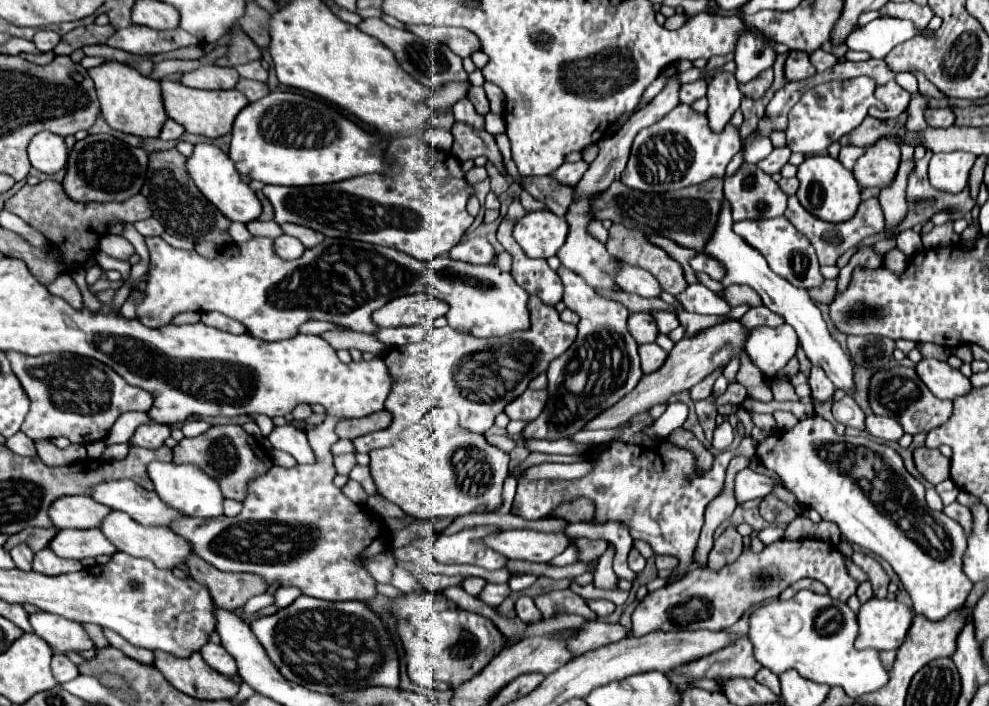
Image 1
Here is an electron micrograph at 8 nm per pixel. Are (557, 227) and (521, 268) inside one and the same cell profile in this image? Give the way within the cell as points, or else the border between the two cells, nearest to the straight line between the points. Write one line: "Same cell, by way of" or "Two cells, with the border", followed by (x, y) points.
Two cells, with the border (515, 222), (512, 235), (516, 243), (522, 248), (522, 251), (530, 257), (547, 260)

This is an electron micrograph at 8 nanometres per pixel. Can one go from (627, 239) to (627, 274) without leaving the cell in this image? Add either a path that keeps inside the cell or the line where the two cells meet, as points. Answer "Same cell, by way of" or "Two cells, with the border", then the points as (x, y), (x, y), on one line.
Two cells, with the border (615, 258), (622, 259), (626, 263), (631, 263), (636, 265), (636, 267), (649, 271), (656, 277), (663, 291)

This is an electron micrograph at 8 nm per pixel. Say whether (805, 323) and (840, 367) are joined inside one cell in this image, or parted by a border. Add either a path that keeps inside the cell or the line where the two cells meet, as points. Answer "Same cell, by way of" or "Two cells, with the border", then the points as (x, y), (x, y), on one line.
Same cell, by way of (818, 338)

